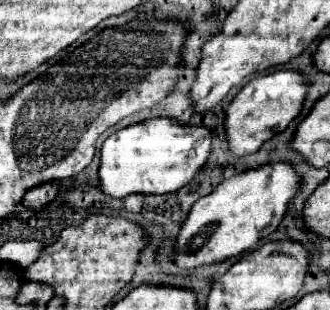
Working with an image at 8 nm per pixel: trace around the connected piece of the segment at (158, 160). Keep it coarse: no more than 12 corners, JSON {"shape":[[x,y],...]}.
{"shape":[[153,117],[105,139],[109,197],[163,195],[205,165],[213,131]]}

